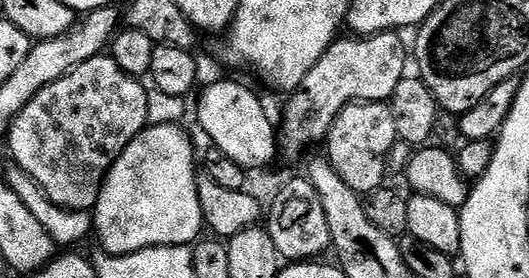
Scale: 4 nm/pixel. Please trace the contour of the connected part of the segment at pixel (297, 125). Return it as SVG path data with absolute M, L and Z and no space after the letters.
M380 32L374 36L357 36L344 40L338 38L334 40L328 50L311 66L311 74L303 78L301 87L298 91L288 97L289 105L285 108L285 121L279 124L279 152L282 157L293 160L296 156L301 156L305 152L308 144L320 145L328 136L331 130L331 122L339 114L339 110L345 108L359 100L379 100L388 101L395 94L395 86L405 79L407 69L405 69L405 52L407 56L407 44L400 40L397 32Z

